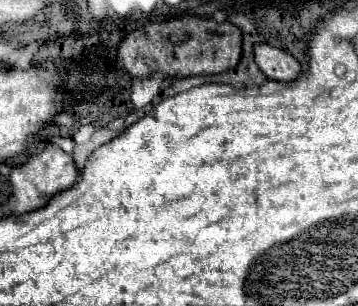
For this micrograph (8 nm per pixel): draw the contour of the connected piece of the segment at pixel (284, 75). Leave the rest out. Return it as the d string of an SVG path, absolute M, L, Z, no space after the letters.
M266 42L254 46L254 60L266 78L288 82L300 74L300 62L290 52Z

